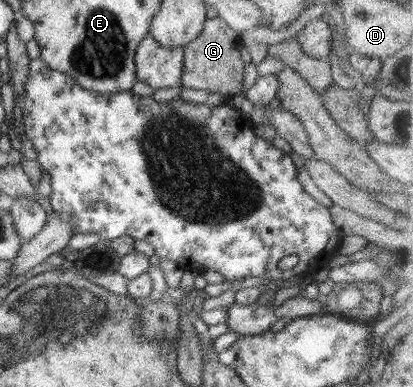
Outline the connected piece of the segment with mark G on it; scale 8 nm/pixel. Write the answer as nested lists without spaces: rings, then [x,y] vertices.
[[[221,17],[207,19],[201,34],[182,47],[184,50],[184,69],[181,82],[184,87],[219,92],[226,97],[237,94],[241,90],[245,63],[240,55],[239,34]]]

